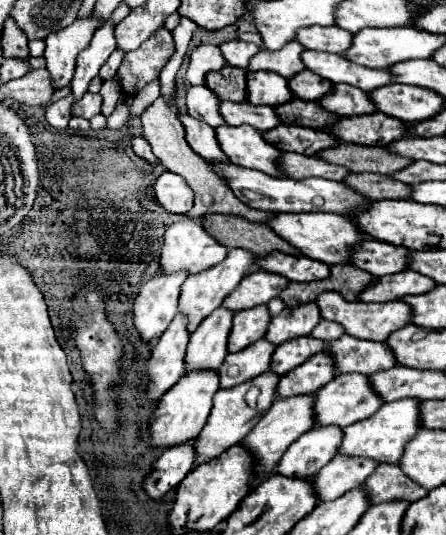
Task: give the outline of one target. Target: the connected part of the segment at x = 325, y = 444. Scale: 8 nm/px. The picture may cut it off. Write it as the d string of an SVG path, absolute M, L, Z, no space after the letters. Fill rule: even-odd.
M317 426L305 432L277 464L277 474L287 478L313 478L337 454L341 428Z

